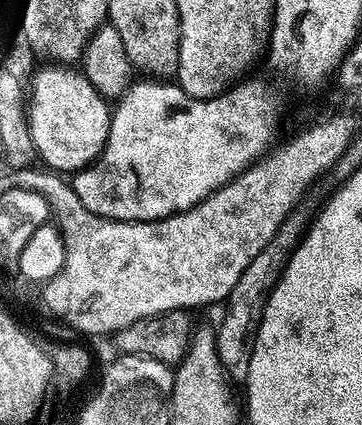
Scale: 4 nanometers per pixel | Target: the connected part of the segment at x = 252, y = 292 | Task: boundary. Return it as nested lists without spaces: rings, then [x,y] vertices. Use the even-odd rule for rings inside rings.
[[[296,215],[289,216],[278,230],[276,238],[255,258],[255,262],[243,270],[239,282],[231,290],[227,301],[229,309],[225,312],[221,324],[216,325],[218,358],[222,364],[224,375],[237,386],[244,385],[247,370],[251,370],[251,350],[259,330],[259,322],[263,318],[265,302],[269,298],[269,291],[277,285],[281,278],[281,269],[289,261],[289,254],[297,246],[303,235],[303,224],[297,221]],[[233,380],[234,382],[233,382]]]

